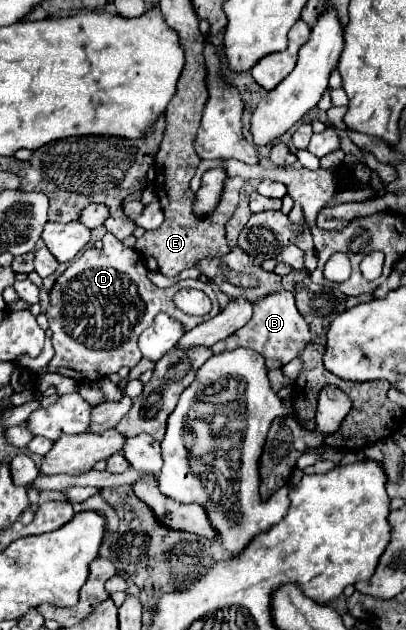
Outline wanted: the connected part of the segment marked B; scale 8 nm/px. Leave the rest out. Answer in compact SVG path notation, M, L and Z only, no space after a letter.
M281 290L281 292L269 294L263 300L253 302L253 306L255 306L253 308L253 318L241 330L233 332L229 338L211 346L211 350L215 354L223 352L223 350L235 350L239 346L247 346L247 348L253 348L255 352L263 354L265 362L267 362L267 368L273 370L273 368L281 368L287 362L291 362L293 358L297 358L301 354L301 350L311 342L309 324L305 322L305 318L297 310L295 296L291 292Z

